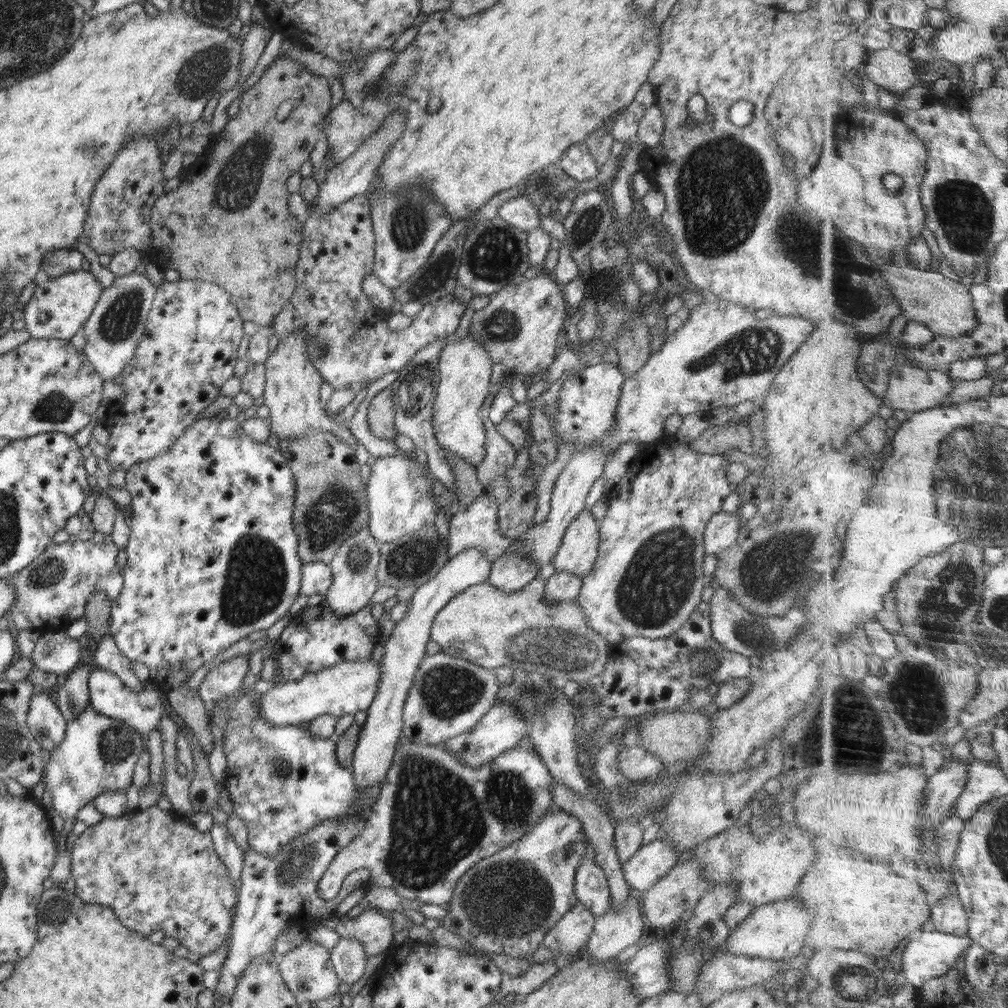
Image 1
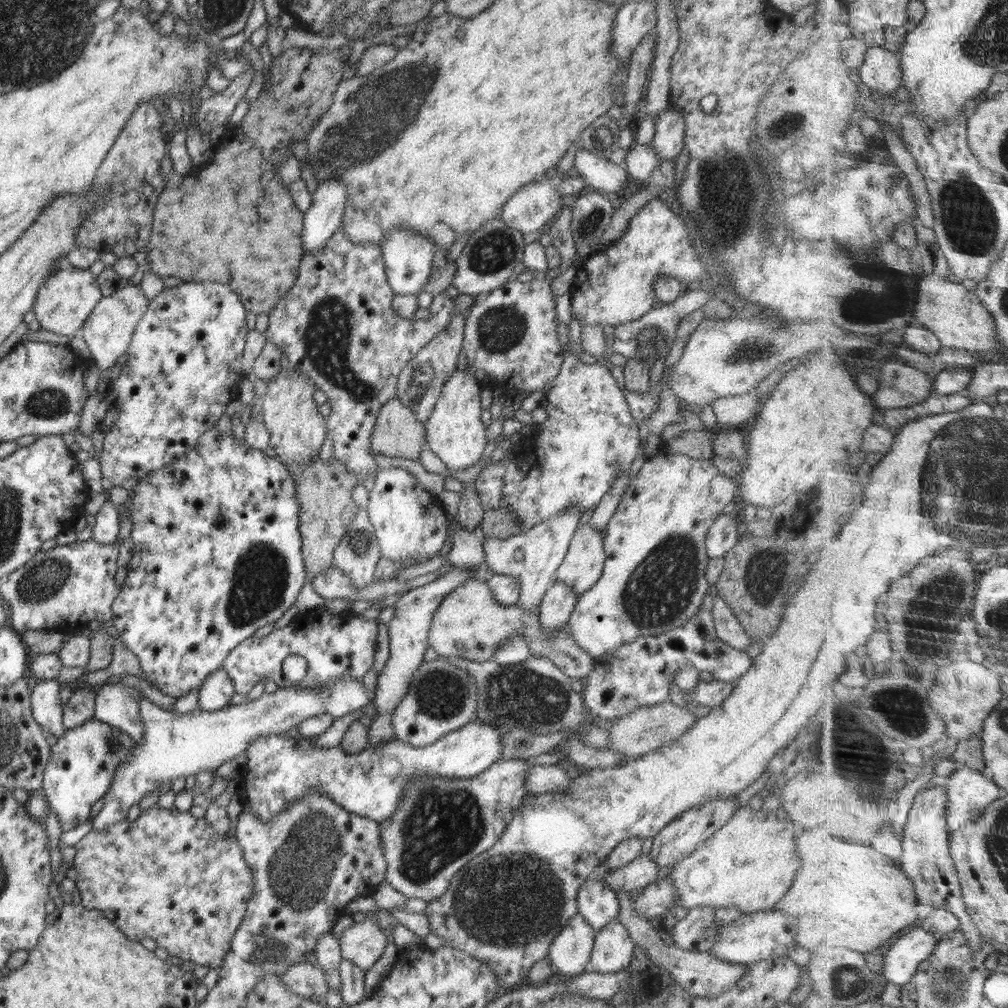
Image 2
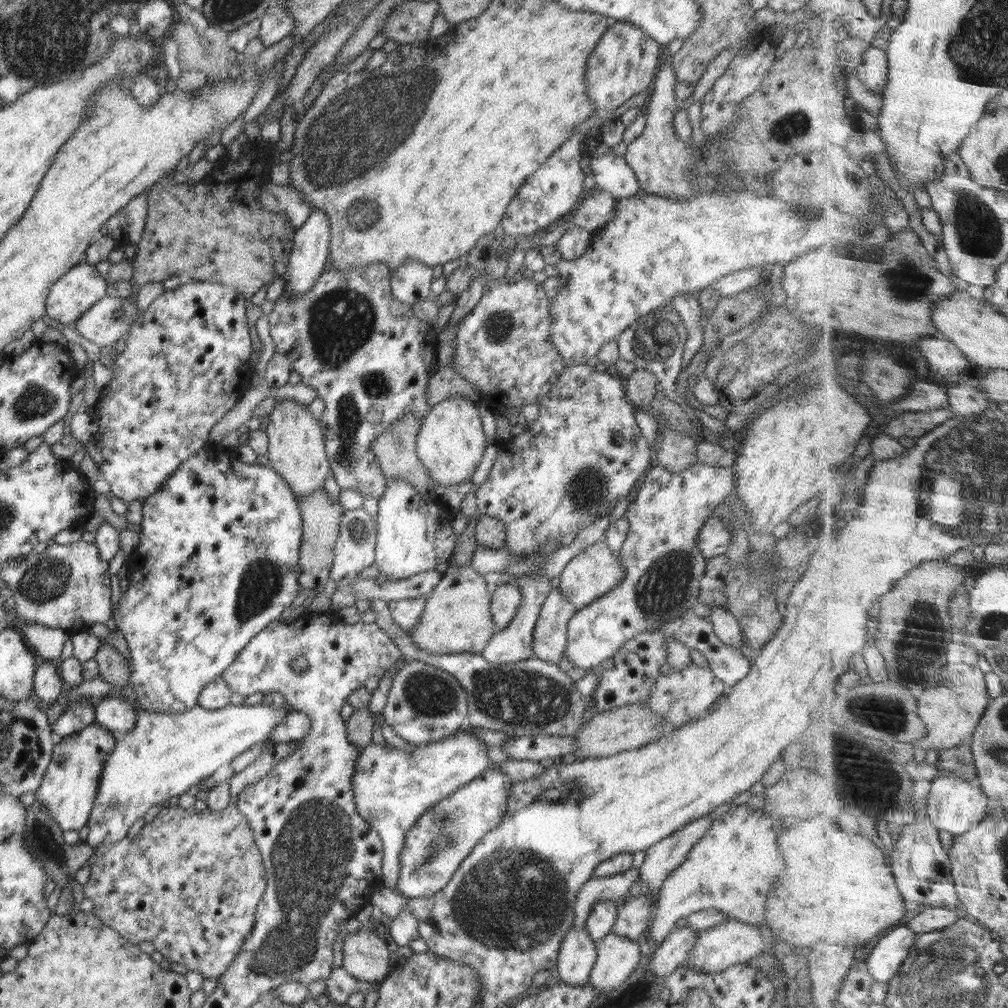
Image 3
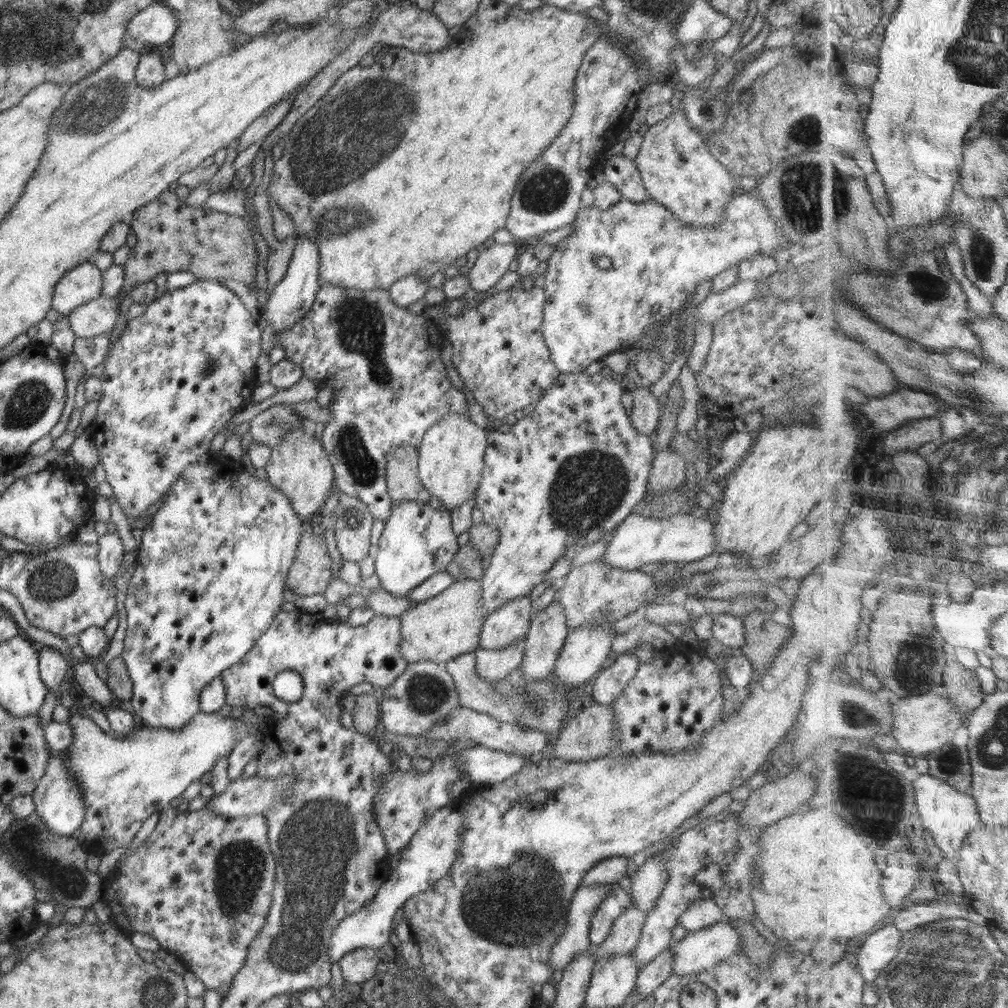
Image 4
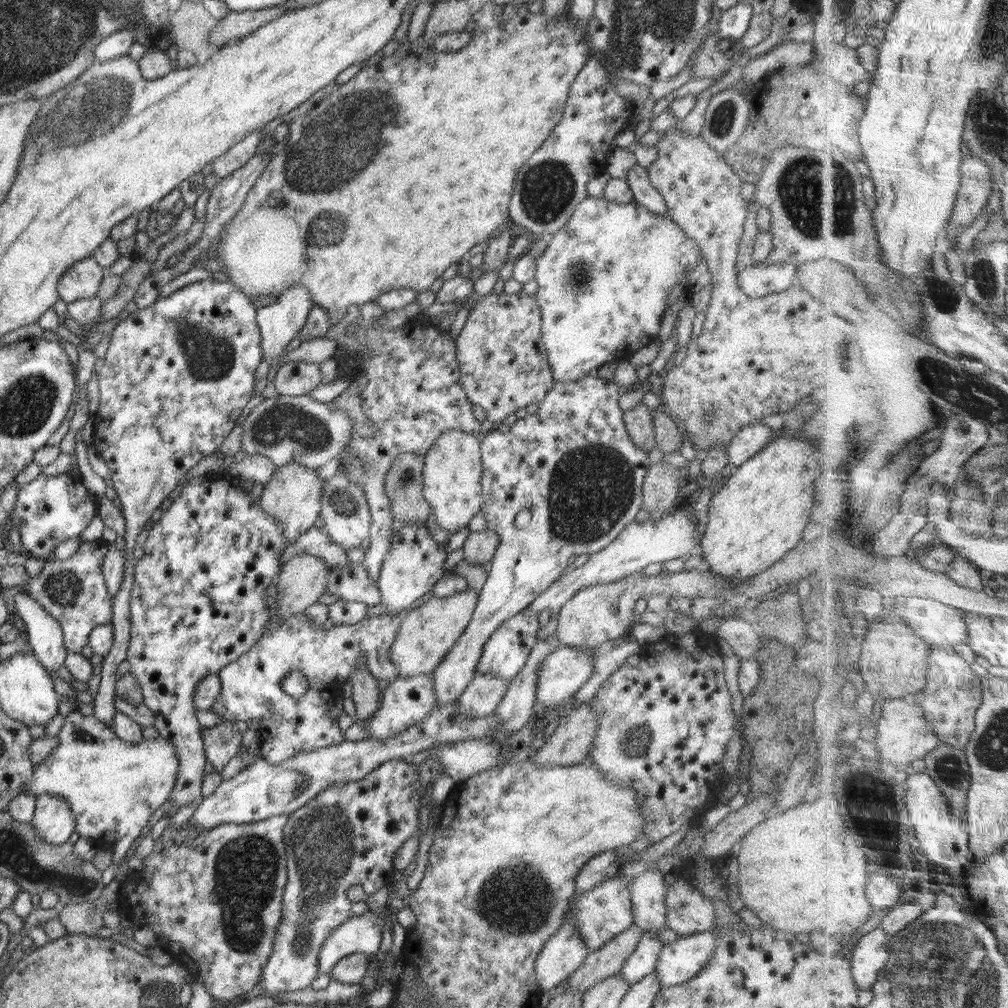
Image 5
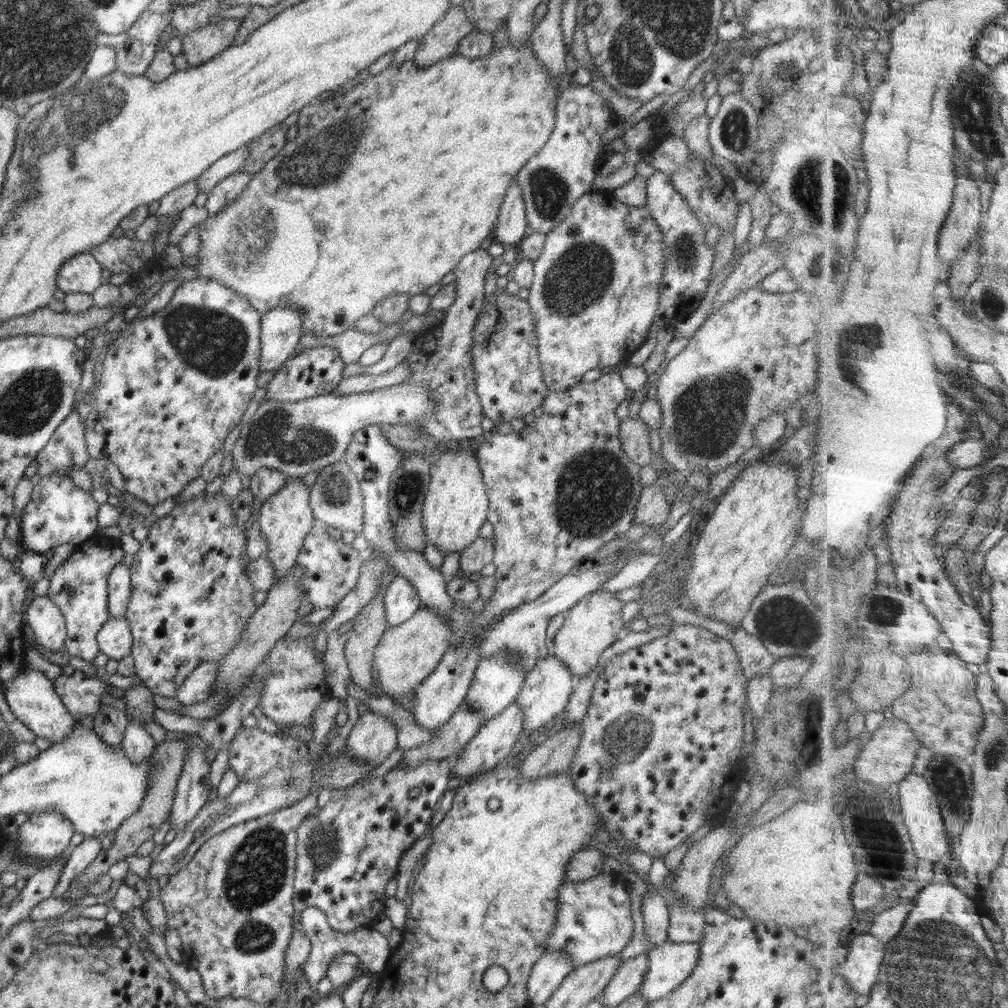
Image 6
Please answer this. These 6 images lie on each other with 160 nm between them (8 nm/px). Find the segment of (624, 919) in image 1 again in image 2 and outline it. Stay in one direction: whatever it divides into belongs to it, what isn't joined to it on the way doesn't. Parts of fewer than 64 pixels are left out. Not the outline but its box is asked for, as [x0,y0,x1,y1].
[590,920,635,974]

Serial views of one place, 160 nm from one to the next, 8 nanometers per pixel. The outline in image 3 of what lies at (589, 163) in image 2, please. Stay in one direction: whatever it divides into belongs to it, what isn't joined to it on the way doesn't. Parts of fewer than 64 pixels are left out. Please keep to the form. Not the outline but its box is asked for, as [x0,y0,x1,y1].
[590,152,641,200]

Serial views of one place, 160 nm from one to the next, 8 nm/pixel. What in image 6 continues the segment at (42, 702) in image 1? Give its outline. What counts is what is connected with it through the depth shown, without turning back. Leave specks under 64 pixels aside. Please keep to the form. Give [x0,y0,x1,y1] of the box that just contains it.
[25,595,67,653]

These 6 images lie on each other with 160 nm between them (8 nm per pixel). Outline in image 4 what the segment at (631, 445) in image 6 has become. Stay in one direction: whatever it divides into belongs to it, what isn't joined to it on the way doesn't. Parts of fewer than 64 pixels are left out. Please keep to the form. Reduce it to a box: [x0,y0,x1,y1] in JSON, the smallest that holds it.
[629,383,660,438]

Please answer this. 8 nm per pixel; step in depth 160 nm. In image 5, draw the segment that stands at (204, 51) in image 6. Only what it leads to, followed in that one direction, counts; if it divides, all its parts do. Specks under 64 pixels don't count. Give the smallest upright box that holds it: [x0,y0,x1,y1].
[210,5,292,46]

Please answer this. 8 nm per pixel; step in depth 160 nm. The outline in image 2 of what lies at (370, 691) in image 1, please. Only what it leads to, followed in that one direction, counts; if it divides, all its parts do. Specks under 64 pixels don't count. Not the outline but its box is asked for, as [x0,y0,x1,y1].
[90,678,369,830]

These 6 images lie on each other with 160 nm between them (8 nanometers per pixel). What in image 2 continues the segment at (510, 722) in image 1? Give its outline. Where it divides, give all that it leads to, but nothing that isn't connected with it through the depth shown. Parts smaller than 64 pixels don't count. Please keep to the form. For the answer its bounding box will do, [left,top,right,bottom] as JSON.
[237,719,504,825]

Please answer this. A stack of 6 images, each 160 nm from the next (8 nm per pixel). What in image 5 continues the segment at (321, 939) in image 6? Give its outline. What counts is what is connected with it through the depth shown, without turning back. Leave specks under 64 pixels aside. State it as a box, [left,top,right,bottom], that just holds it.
[318,911,385,975]

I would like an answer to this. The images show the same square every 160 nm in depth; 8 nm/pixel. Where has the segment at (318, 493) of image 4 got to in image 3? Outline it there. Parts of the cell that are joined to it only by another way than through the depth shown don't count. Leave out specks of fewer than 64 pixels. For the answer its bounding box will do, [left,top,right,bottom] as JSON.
[265,399,332,498]

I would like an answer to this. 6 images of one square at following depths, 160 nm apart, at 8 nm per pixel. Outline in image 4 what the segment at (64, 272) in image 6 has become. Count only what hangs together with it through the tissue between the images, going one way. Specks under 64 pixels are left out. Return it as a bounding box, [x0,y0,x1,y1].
[52,261,102,317]

